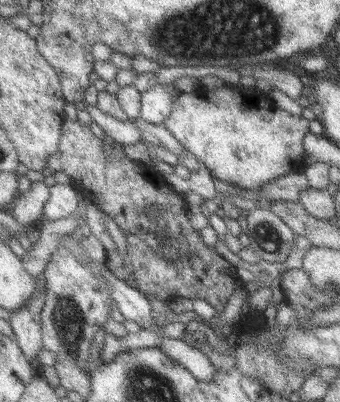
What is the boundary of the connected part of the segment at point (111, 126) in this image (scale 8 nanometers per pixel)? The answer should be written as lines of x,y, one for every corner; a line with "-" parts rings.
87,105
83,108
90,117
93,123
103,130
106,135
106,140
109,142
111,140
118,142
120,146
132,144
137,140
141,139
139,133
135,130
132,125
132,121
117,121
108,117
107,115
101,114
94,106

